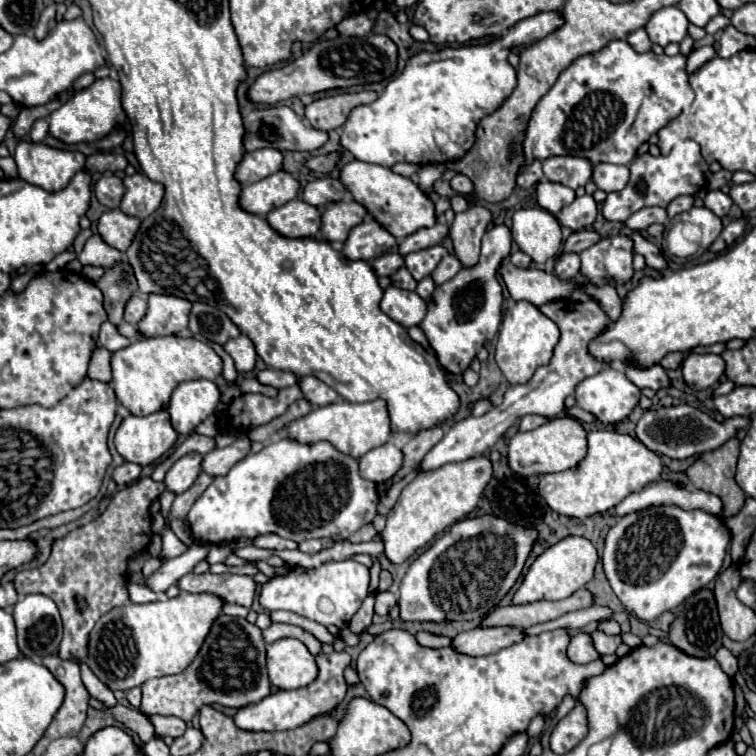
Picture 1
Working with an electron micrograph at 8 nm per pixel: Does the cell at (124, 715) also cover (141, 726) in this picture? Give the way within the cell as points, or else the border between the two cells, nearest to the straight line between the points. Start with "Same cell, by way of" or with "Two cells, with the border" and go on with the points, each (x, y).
Same cell, by way of (134, 717)

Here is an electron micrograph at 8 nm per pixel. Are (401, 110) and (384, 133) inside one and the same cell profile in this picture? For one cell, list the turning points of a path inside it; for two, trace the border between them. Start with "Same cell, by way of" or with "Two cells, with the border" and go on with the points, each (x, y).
Same cell, by way of (388, 120)

